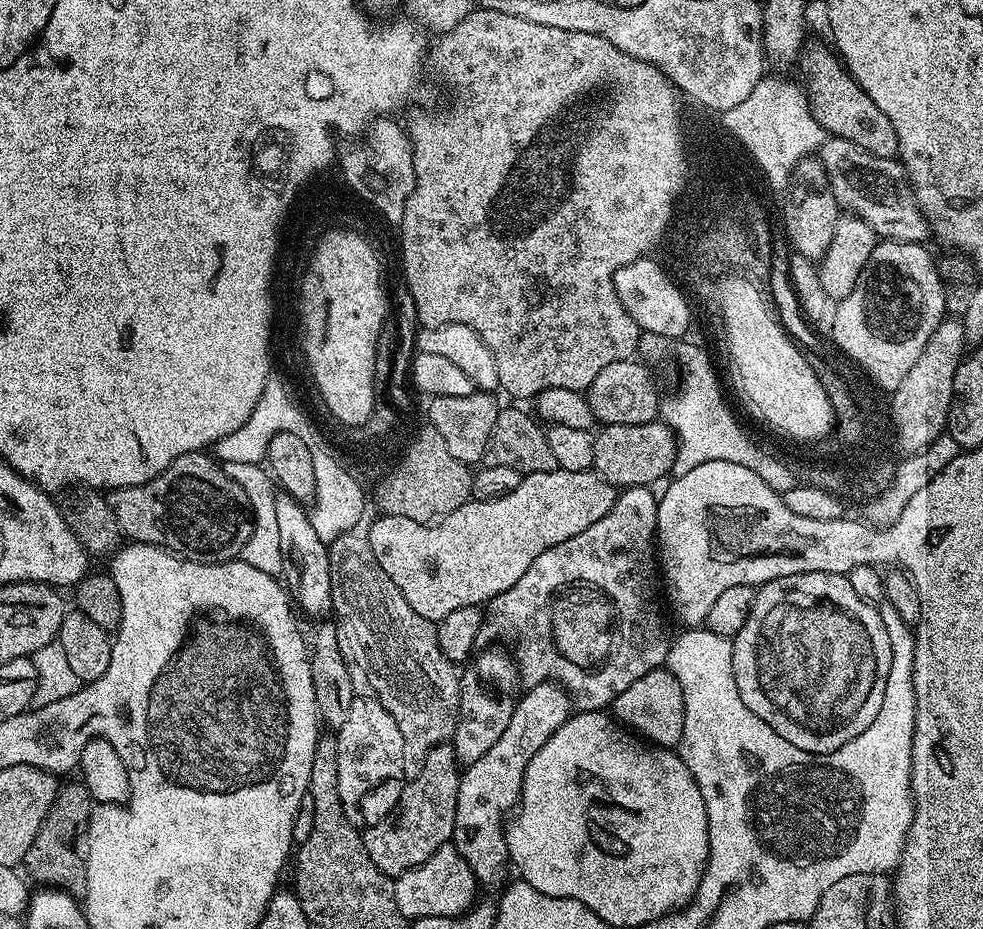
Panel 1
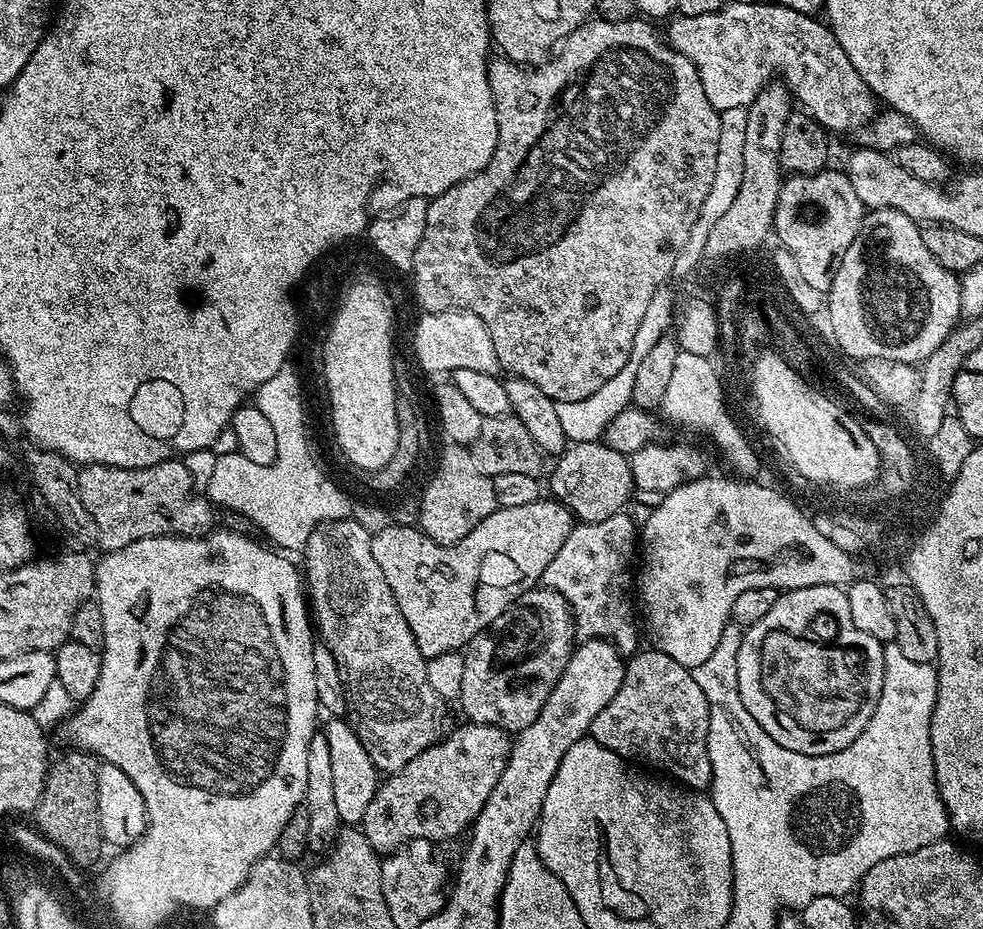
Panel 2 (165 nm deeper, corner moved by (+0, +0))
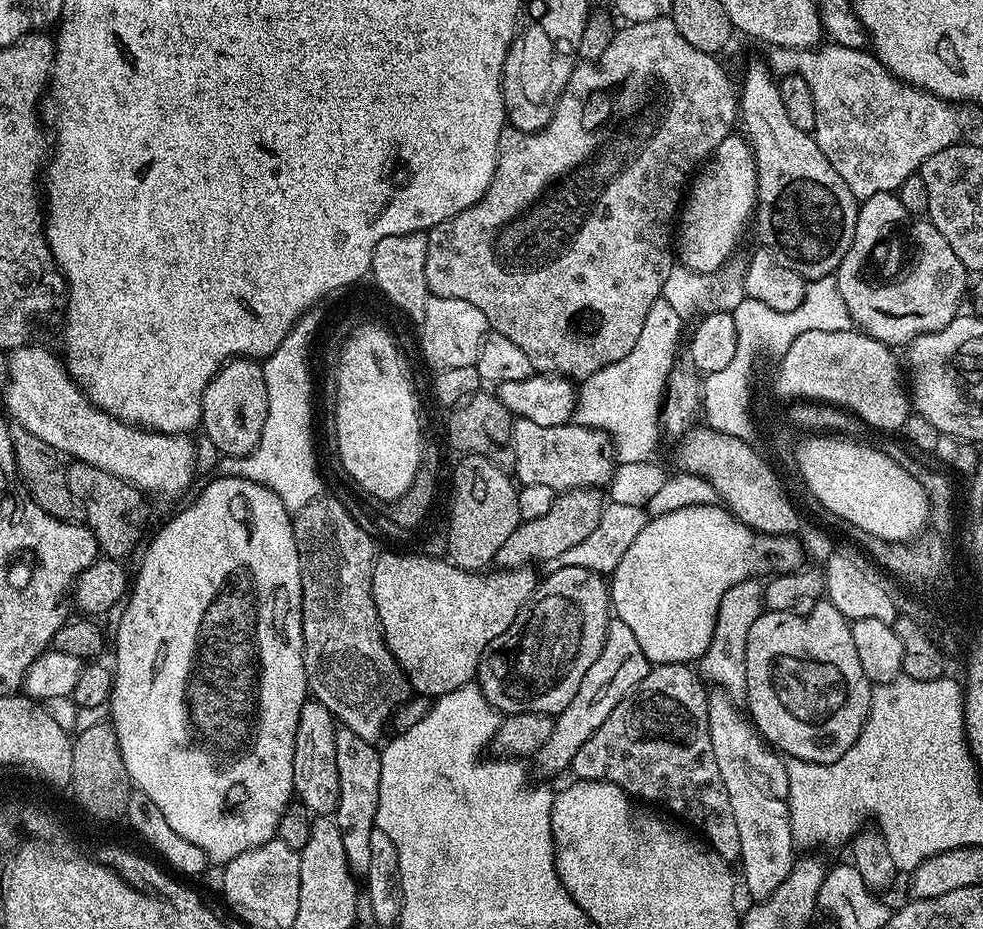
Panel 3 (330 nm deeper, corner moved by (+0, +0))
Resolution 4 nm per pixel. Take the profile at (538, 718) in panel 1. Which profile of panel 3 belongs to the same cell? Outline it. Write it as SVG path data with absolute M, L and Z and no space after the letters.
M612 618L608 621L606 642L602 646L602 654L598 654L598 662L586 670L586 678L582 678L582 686L578 686L578 694L574 694L570 706L562 710L553 719L552 733L546 738L546 746L542 746L534 757L534 763L548 776L556 776L559 772L567 773L574 762L574 754L610 718L610 710L622 702L639 686L642 678L646 678L650 665L646 654L642 654L642 646L638 646L630 626L626 622Z

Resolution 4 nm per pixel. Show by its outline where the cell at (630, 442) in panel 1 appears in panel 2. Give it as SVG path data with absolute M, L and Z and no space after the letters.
M600 440L578 441L569 443L555 464L551 495L568 507L577 521L586 524L603 522L606 518L625 511L624 503L634 493L629 457Z

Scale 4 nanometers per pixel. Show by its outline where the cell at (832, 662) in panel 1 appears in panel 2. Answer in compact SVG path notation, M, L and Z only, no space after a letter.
M823 584L822 586L806 586L805 588L790 588L781 591L776 597L774 606L770 606L770 611L764 617L758 618L758 622L754 622L754 626L743 629L743 633L742 646L736 655L740 701L742 706L746 706L746 710L750 710L754 722L758 722L758 726L762 726L762 730L766 730L766 734L770 734L770 738L774 738L774 742L778 742L778 746L786 746L786 750L794 750L798 754L807 756L825 756L840 752L846 746L850 746L850 742L854 742L854 738L858 738L858 734L862 734L862 730L866 726L866 722L870 722L870 718L874 714L874 706L878 706L878 698L882 694L884 644L870 638L870 634L865 634L864 631L858 630L858 626L854 626L854 618L850 618L848 594L843 587L835 584Z

